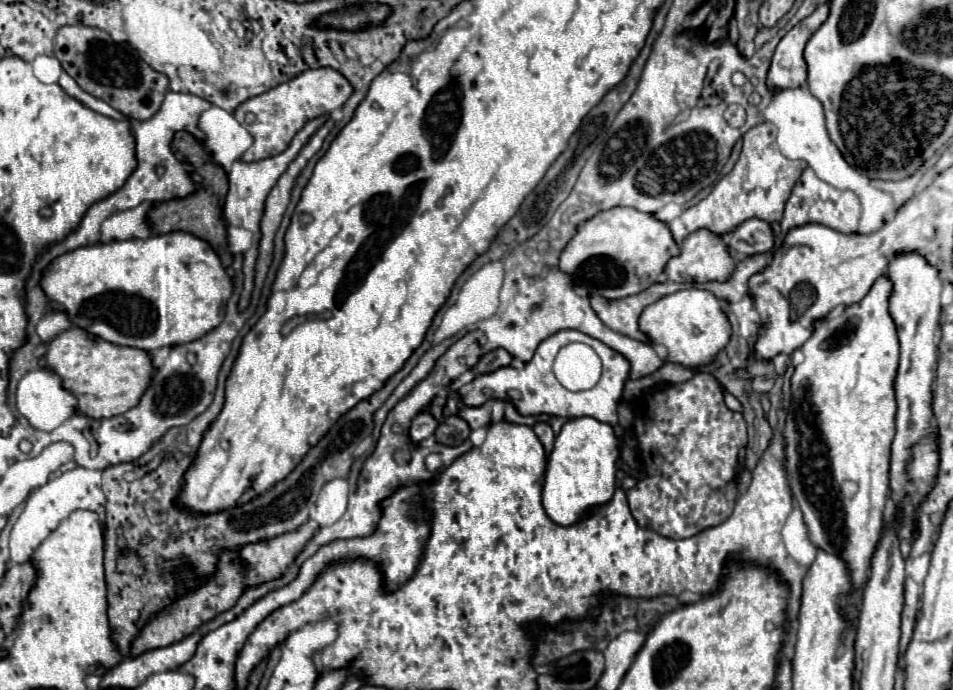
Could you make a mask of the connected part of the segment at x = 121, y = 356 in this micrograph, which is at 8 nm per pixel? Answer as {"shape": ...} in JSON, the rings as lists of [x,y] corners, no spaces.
{"shape":[[[77,327],[63,331],[47,343],[45,367],[59,375],[63,387],[75,395],[77,411],[93,419],[121,415],[137,405],[139,397],[151,383],[153,373],[147,351],[111,345]]]}

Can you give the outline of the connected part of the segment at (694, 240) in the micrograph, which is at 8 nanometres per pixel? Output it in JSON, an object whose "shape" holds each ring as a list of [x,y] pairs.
{"shape":[[[699,229],[699,231],[691,233],[689,237],[685,237],[685,241],[681,243],[681,253],[671,257],[663,271],[665,271],[667,279],[675,281],[675,283],[707,283],[707,281],[729,279],[729,275],[733,273],[733,265],[735,265],[735,259],[725,249],[721,237],[713,235],[707,229]]]}

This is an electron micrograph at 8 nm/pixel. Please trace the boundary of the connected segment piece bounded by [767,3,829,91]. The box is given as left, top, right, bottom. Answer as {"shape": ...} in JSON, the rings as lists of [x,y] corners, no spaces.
{"shape":[[[823,3],[779,41],[767,73],[767,85],[771,91],[781,91],[789,87],[795,89],[805,85],[807,65],[803,61],[803,47],[813,35],[813,31],[821,27],[827,15],[829,15],[829,7],[827,3]]]}

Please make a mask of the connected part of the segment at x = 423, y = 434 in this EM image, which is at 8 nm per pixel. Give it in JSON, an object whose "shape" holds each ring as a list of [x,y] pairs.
{"shape":[[[419,413],[413,421],[411,421],[411,427],[409,427],[409,437],[413,443],[419,443],[427,437],[431,437],[437,429],[437,421],[433,419],[431,413]]]}

